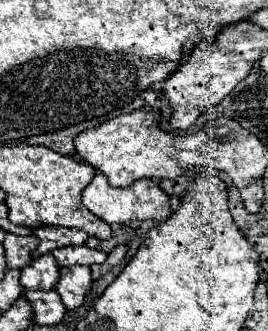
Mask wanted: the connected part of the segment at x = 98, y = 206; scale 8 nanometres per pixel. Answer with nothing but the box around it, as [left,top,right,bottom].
[83,171,171,225]

